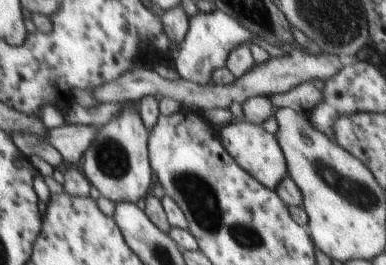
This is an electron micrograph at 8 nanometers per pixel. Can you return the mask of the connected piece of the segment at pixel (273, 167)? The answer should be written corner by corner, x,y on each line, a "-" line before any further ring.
250,122
234,123
226,125
218,132
222,139
223,147
230,155
256,180
260,180
264,186
276,190
279,184
286,177
286,164
280,150
281,144
274,134
266,132
262,125
255,125

